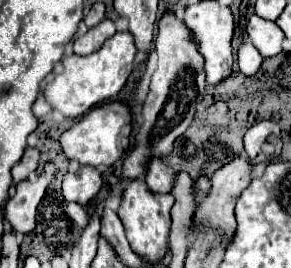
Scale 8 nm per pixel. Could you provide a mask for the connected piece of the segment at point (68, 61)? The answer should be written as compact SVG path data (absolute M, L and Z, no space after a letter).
M116 31L116 35L112 35L98 51L84 57L78 57L78 55L64 57L62 73L56 75L50 83L46 83L42 93L46 101L54 109L58 109L64 117L78 119L80 115L88 113L92 107L112 99L124 87L134 67L134 55L136 55L136 47L130 31Z

